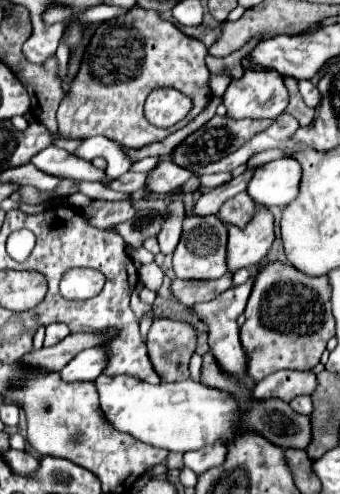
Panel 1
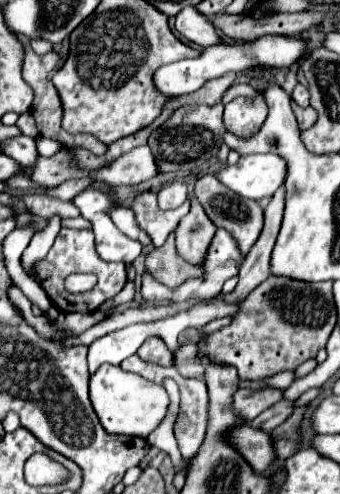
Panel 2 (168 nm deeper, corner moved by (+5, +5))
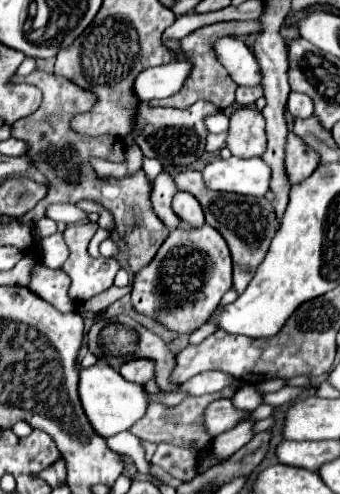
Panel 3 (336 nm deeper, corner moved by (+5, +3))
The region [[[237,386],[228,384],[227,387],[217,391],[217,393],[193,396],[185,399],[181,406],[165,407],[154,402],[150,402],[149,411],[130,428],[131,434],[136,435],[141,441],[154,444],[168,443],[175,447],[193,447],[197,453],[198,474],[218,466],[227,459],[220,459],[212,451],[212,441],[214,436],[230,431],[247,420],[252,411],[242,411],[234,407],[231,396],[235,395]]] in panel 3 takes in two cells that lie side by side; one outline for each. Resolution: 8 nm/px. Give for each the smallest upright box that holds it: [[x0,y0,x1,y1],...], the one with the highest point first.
[[129,384,237,474],[205,397,252,436]]

